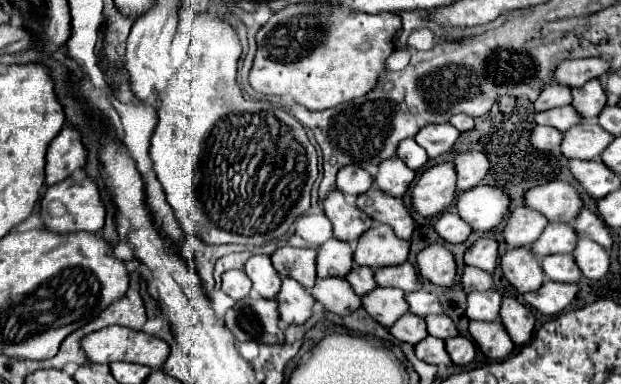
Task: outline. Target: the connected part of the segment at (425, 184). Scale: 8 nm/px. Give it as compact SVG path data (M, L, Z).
M452 162L428 168L412 186L412 208L432 218L444 212L456 198L456 172Z

